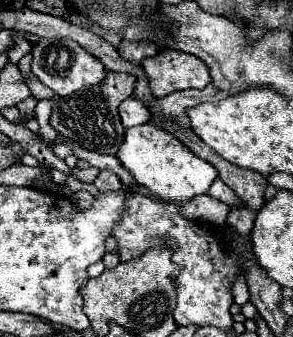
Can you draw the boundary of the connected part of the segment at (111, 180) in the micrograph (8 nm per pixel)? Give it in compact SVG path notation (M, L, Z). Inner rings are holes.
M102 170L100 176L96 178L94 186L100 190L100 192L118 192L122 188L122 182L118 180L118 176L110 170Z

